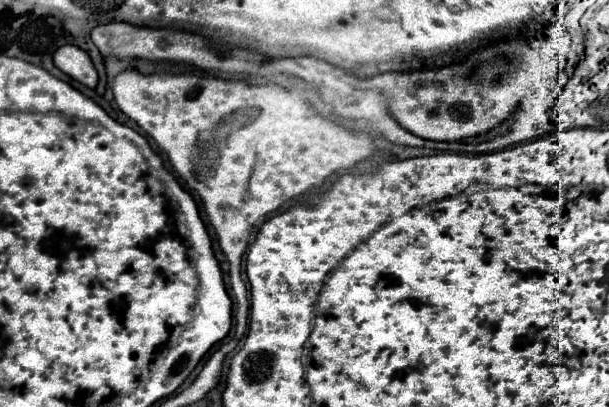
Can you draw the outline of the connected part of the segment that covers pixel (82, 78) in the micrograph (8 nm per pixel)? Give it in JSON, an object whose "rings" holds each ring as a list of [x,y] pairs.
{"rings":[[[61,46],[53,54],[53,62],[63,74],[71,76],[73,80],[81,82],[83,86],[87,86],[87,88],[97,86],[97,72],[85,50],[77,48],[77,46]]]}

